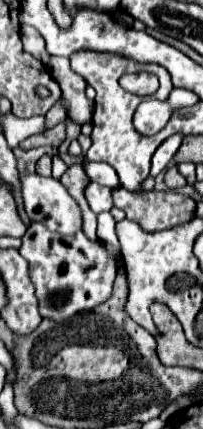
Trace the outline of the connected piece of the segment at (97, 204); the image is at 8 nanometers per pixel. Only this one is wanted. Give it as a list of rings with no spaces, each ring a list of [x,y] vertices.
[[[91,182],[85,190],[85,196],[87,196],[87,202],[91,206],[91,210],[95,214],[101,214],[101,212],[109,212],[113,208],[113,196],[111,196],[111,188],[107,186],[101,186],[97,182]]]

